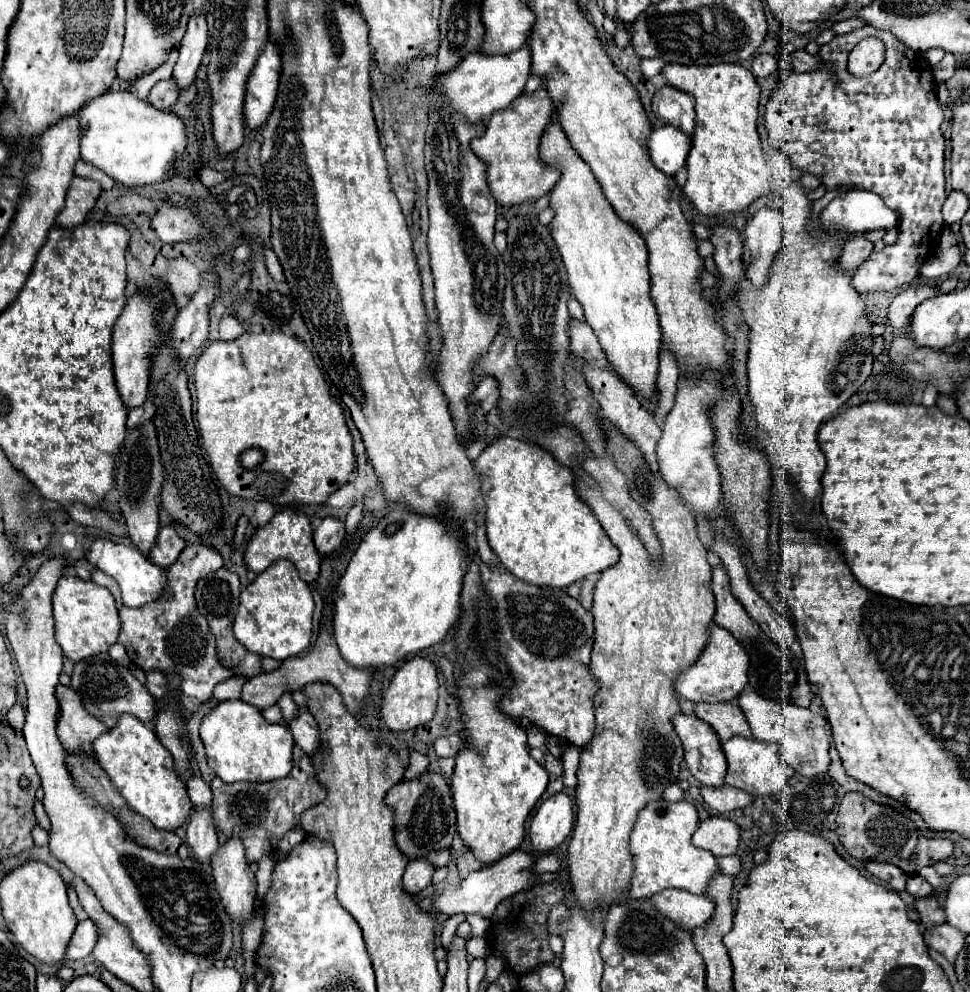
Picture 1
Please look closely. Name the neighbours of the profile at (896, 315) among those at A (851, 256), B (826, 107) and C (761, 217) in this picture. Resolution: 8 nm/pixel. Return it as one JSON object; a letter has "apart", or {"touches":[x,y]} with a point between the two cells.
{"A":"apart","B":{"touches":[908,285]},"C":"apart"}

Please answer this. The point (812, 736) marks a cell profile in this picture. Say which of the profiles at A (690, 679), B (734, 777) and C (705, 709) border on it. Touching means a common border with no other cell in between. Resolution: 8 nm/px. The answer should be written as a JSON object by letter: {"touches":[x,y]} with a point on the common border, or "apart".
{"A":{"touches":[740,694]},"B":{"touches":[772,743]},"C":{"touches":[746,718]}}

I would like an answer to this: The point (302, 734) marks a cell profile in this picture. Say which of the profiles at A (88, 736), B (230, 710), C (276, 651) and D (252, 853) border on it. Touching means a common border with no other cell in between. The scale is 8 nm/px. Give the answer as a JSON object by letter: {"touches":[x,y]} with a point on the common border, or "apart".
{"A":"apart","B":{"touches":[290,732]},"C":"apart","D":{"touches":[301,748]}}

